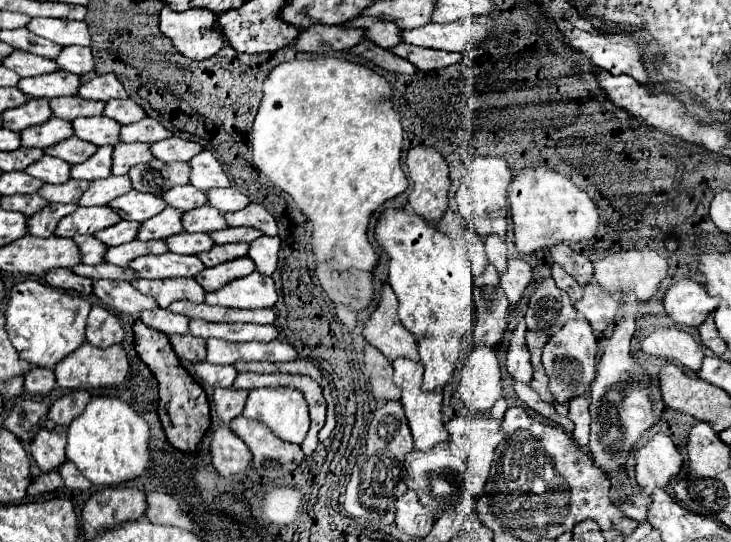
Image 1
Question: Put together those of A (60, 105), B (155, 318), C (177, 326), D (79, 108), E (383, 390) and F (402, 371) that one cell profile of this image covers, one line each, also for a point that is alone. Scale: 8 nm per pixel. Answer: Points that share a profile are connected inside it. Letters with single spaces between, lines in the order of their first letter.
A D
B C
E
F

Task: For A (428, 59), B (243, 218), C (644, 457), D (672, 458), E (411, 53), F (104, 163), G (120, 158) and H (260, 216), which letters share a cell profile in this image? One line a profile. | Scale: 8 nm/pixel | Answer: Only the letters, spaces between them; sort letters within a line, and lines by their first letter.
A E
B H
C D
F
G

